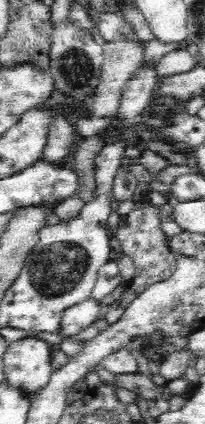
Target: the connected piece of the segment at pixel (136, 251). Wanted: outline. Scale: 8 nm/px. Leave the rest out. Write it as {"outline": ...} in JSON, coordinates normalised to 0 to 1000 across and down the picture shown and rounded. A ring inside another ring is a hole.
{"outline":[[[702,472],[649,479],[654,493],[624,502],[620,517],[605,526],[590,524],[576,540],[595,590],[644,611],[659,642],[639,663],[595,677],[595,691],[527,708],[527,733],[512,750],[537,767],[561,764],[585,752],[615,724],[644,715],[649,705],[663,705],[678,691],[693,691],[722,672],[829,653],[863,625],[859,611],[815,583],[815,557],[780,538],[780,509],[790,507],[790,498],[776,498],[780,488],[698,481]]]}

